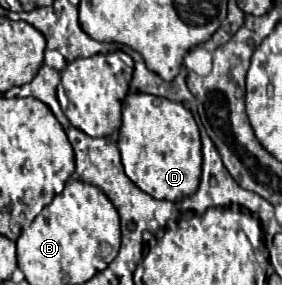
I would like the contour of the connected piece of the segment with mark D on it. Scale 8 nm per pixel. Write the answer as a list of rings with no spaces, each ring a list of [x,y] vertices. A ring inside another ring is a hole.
[[[131,92],[123,102],[123,124],[119,128],[119,152],[129,180],[157,200],[181,202],[191,196],[201,178],[199,128],[189,108],[181,102]]]

